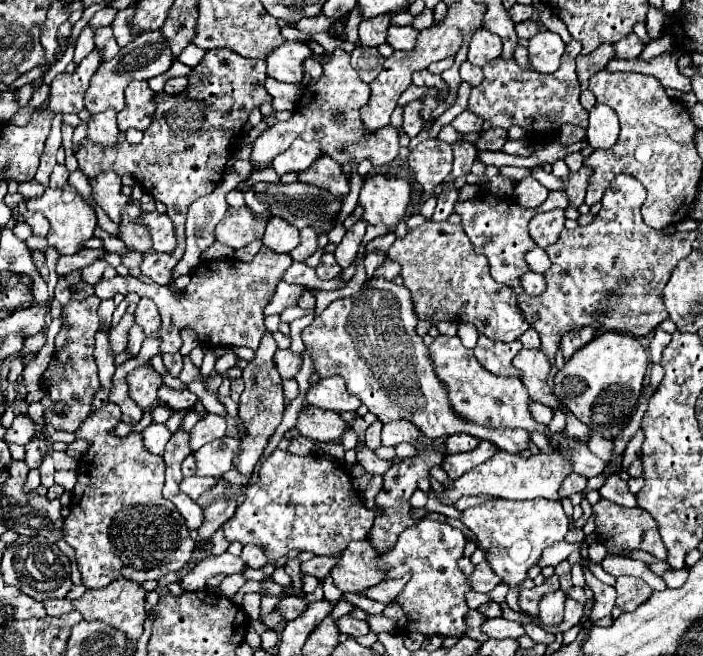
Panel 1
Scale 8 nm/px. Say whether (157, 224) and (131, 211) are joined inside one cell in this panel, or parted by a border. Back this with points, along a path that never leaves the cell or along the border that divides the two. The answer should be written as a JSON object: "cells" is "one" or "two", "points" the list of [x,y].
{"cells":"two","points":[[143,212],[140,215],[140,217],[137,218],[136,223],[146,228],[149,234],[149,238],[152,242],[152,250]]}

